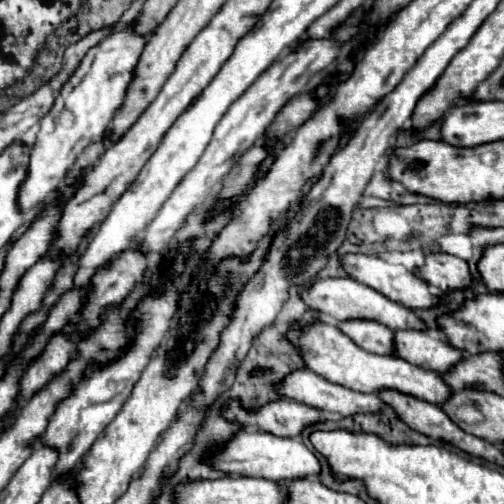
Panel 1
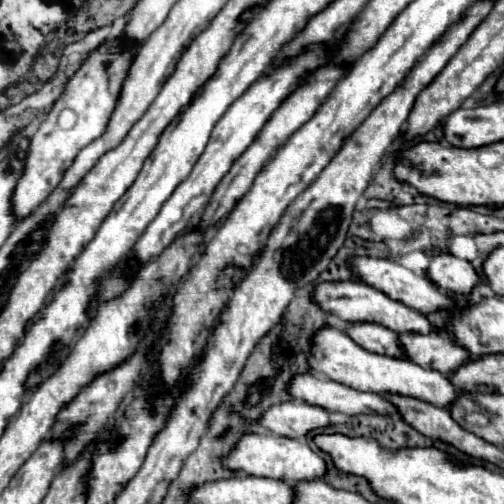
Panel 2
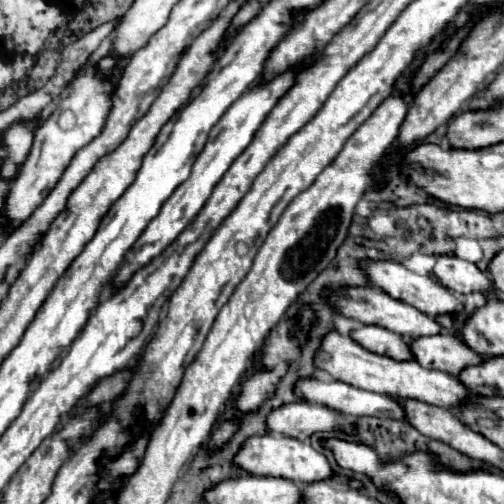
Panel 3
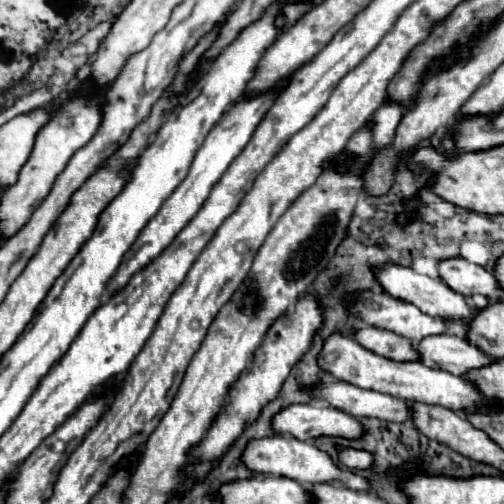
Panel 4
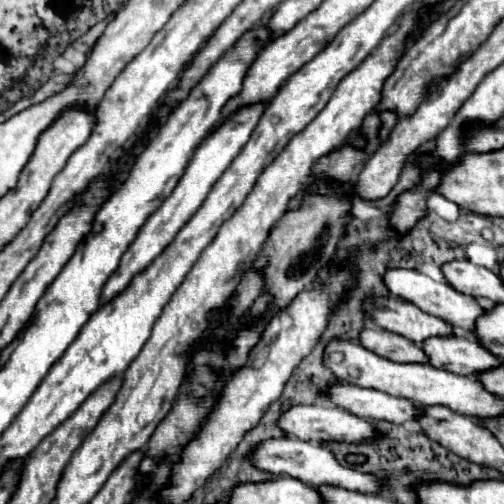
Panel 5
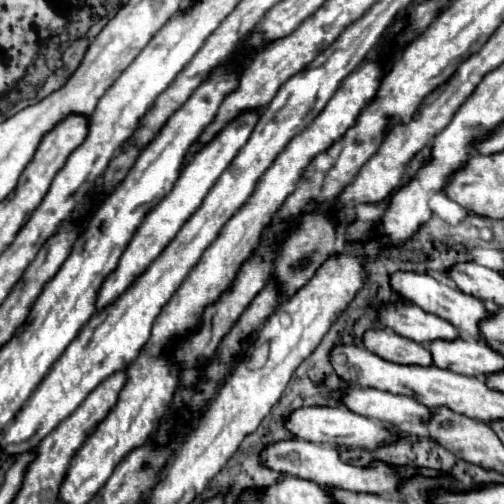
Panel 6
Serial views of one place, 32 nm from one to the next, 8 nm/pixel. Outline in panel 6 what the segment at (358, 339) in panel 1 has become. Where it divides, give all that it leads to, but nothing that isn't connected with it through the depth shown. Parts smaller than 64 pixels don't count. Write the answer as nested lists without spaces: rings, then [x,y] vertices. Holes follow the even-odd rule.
[[[386,328],[366,330],[362,342],[370,352],[374,352],[376,356],[380,356],[388,362],[418,364],[418,366],[430,366],[432,364],[432,356],[422,344],[412,342],[412,340],[400,336],[392,330],[386,330]]]

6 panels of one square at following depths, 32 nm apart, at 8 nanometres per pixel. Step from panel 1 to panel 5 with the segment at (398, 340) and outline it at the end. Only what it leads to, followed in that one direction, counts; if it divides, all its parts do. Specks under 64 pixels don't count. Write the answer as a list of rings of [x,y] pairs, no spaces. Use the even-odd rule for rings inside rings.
[[[434,336],[422,342],[422,350],[428,356],[428,364],[448,370],[460,376],[474,376],[500,364],[500,358],[492,356],[476,340],[458,336]]]

